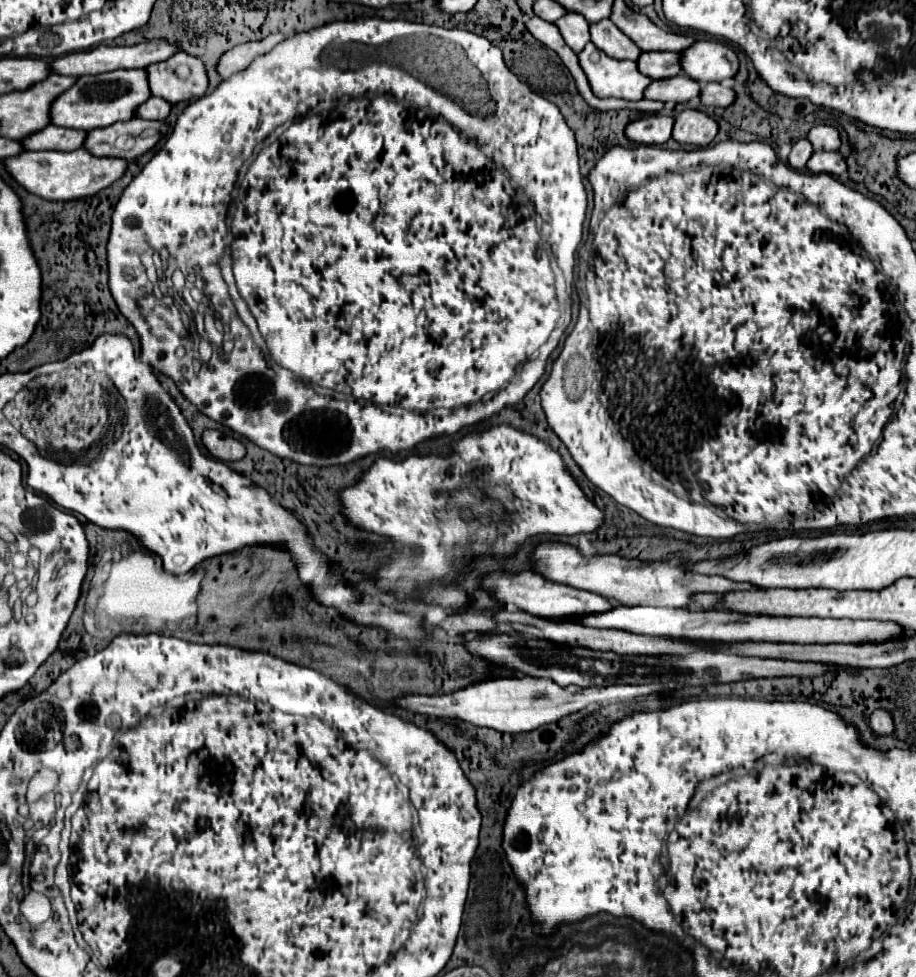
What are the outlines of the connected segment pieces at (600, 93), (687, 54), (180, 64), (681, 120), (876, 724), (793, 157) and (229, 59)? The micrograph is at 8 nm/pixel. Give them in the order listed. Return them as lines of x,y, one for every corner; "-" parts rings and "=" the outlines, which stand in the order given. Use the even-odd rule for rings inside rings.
591,42
579,52
579,62
597,98
641,100
647,84
651,84
651,78
639,72
637,62
609,58
=
701,40
683,52
681,68
699,84
723,82
739,72
737,54
715,40
=
187,52
171,56
167,62
157,62
147,68
153,96
169,102
183,102
201,98
209,88
205,64
=
683,110
675,118
673,138
681,144
707,146
719,132
719,124
699,110
=
879,708
877,712
873,712
871,718
869,718
869,722
871,722
871,728
873,728
875,734
891,734
893,732
891,714
883,712
883,708
=
801,138
793,144
793,150
789,154
789,166
795,168
795,170
805,170
807,166
807,160
811,158
813,154
813,148
811,148
811,142
807,138
=
269,34
263,40
245,42
245,44
239,44
235,48
231,48
219,60
219,74
221,74
221,78
229,78
235,72
245,70
257,56
263,56
263,54
271,52
271,48
275,48
275,44
283,42
285,38
287,36
283,36
283,34

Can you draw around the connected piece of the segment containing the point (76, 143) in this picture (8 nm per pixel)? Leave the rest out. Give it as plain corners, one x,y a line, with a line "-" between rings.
49,126
43,132
37,132
23,140
23,146
27,150
57,150
57,152
71,152
79,150
83,146
83,136
87,132
61,128
61,126

